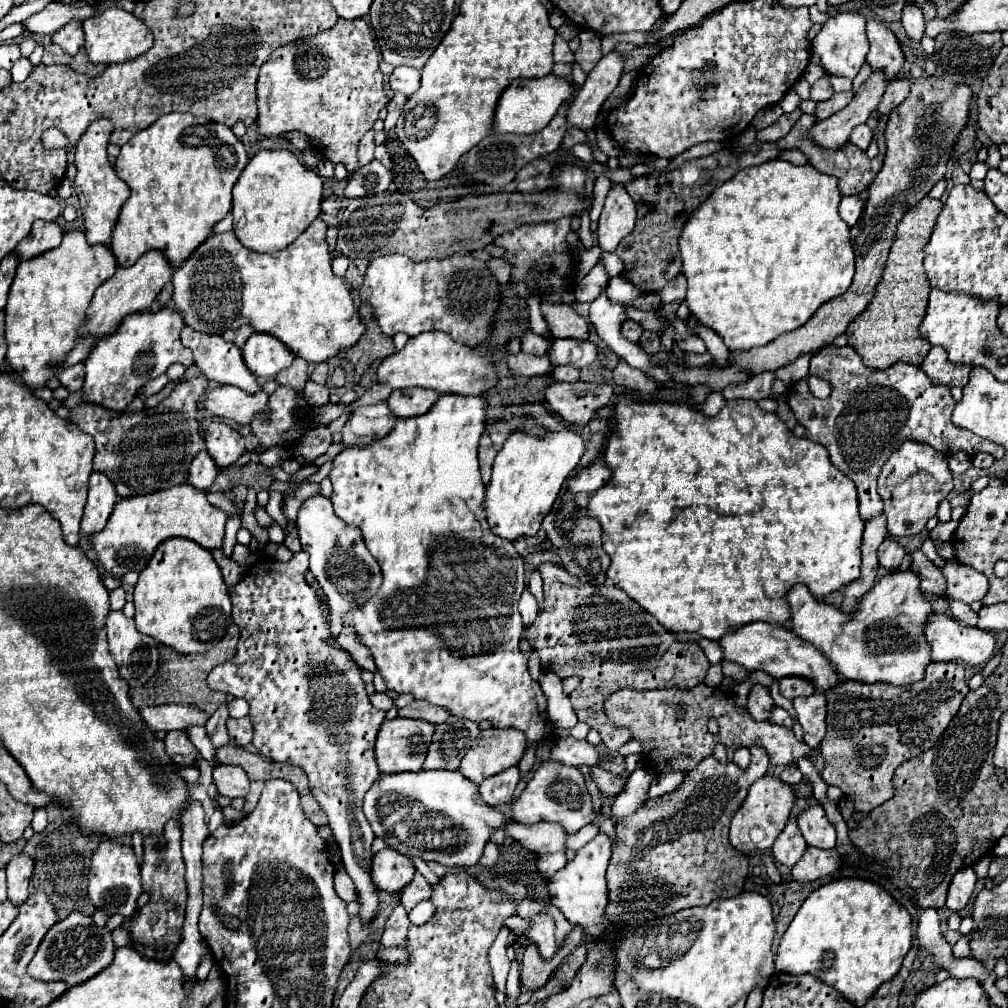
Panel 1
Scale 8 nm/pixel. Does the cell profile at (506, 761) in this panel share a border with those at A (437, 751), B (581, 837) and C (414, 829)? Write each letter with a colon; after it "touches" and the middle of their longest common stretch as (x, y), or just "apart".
A: touches (468, 750)
B: apart
C: touches (467, 778)

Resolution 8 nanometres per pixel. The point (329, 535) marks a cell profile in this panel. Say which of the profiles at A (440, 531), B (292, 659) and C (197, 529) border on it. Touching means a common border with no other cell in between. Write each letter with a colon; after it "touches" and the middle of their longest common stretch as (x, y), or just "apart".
A: touches (367, 550)
B: touches (308, 557)
C: apart

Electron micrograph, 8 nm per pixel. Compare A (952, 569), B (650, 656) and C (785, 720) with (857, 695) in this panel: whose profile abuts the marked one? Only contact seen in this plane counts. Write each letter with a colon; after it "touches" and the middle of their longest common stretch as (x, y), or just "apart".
A: apart
B: apart
C: apart

